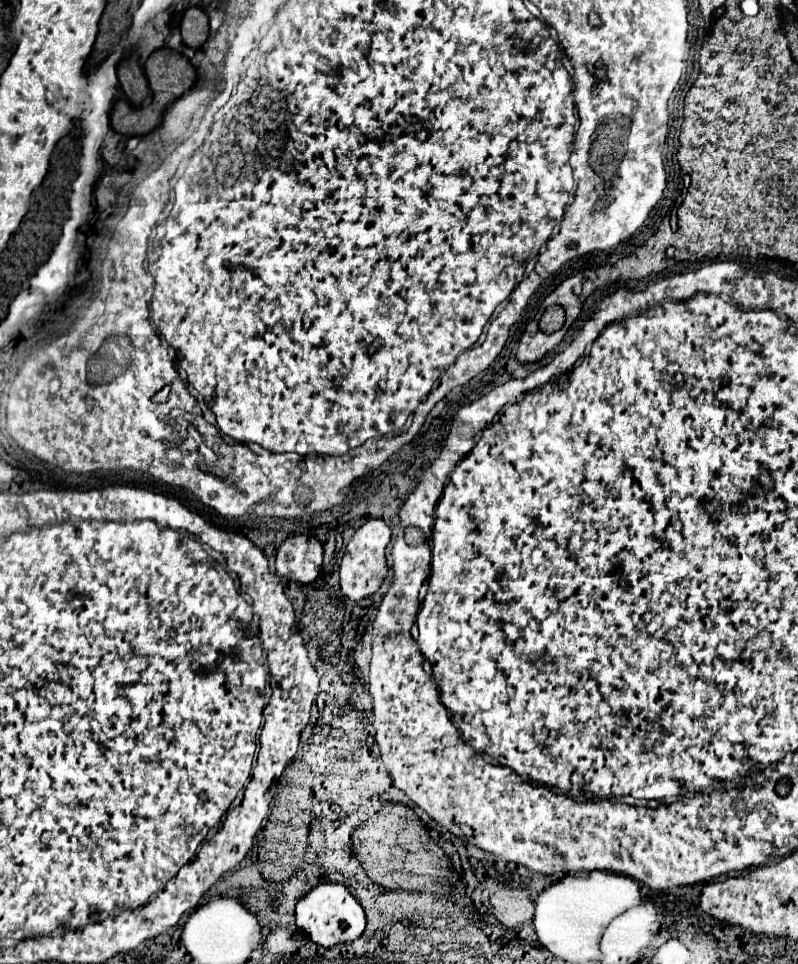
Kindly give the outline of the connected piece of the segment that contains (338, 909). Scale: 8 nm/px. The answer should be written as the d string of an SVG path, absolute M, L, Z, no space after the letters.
M322 882L316 888L312 888L300 902L296 902L296 924L306 934L308 940L312 940L318 946L330 948L338 940L350 942L356 940L366 926L364 910L358 904L358 900L348 892L346 886L338 882Z

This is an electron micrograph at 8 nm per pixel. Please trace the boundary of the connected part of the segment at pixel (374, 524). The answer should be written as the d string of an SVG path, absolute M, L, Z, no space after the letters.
M368 520L354 532L340 562L340 588L346 598L358 602L380 588L388 572L388 564L386 564L388 542L390 542L390 528L386 526L384 520Z

